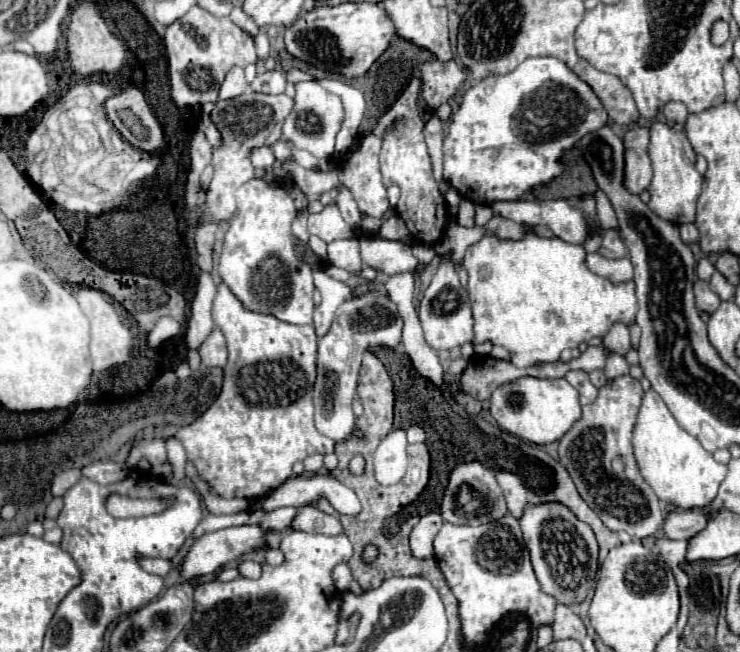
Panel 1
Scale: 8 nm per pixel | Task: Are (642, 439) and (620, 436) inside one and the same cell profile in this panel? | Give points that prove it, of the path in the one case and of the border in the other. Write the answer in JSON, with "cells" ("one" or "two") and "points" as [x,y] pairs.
{"cells":"two","points":[[645,391],[637,421],[633,428],[633,452],[642,477],[652,487],[653,492],[656,493],[662,505],[664,505]]}

